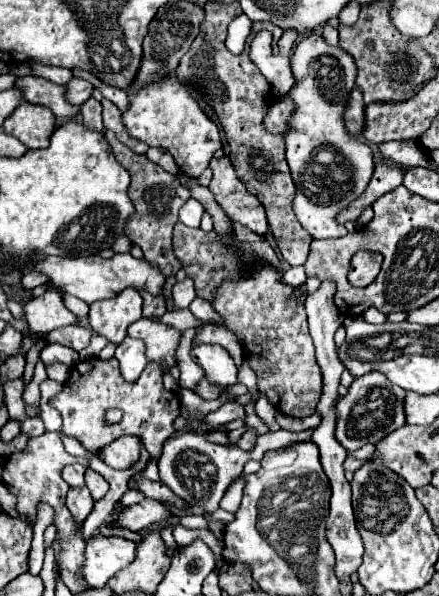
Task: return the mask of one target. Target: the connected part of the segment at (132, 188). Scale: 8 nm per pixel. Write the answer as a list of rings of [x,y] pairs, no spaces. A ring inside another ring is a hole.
[[[103,130],[103,136],[105,136],[107,144],[111,146],[111,152],[117,158],[117,162],[131,174],[131,184],[129,184],[127,194],[135,206],[135,214],[131,214],[129,220],[125,222],[125,226],[123,226],[125,234],[129,236],[129,240],[133,244],[137,244],[143,250],[143,256],[151,264],[161,268],[161,272],[165,276],[175,274],[177,270],[181,270],[181,262],[173,254],[171,234],[173,234],[173,226],[177,224],[177,212],[191,198],[191,192],[179,182],[179,178],[175,174],[165,172],[161,166],[147,160],[147,156],[139,156],[133,150],[127,150],[127,146],[123,146],[115,138],[115,134],[111,134],[111,130]]]

